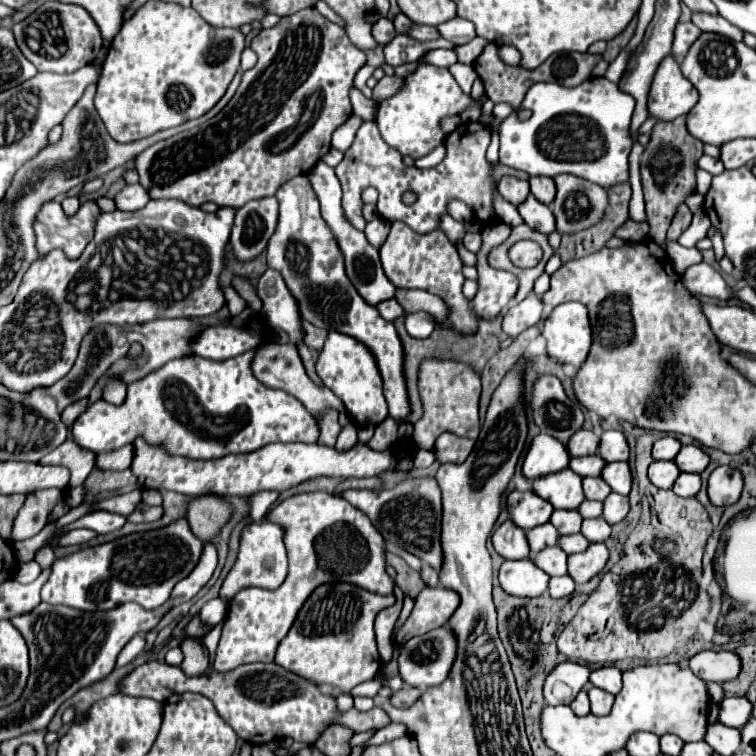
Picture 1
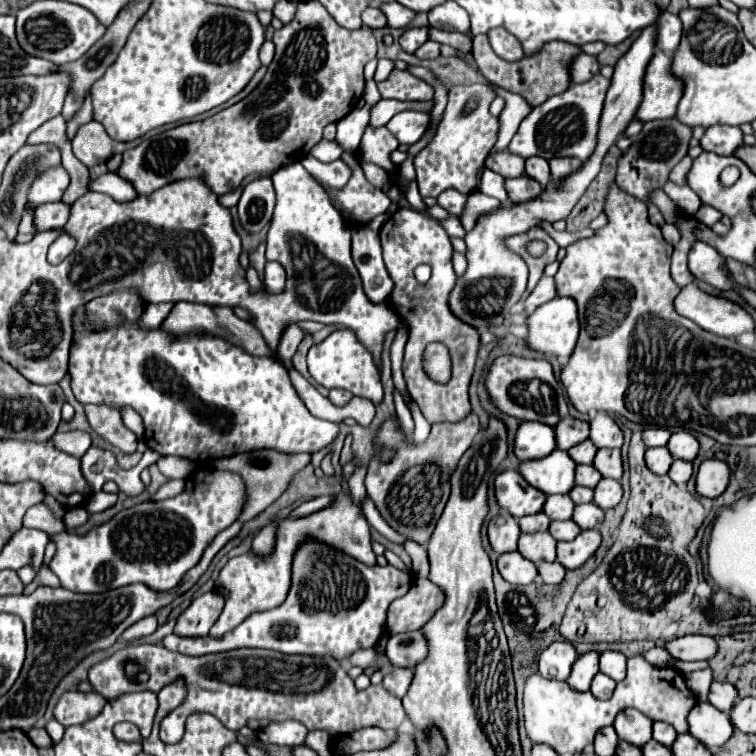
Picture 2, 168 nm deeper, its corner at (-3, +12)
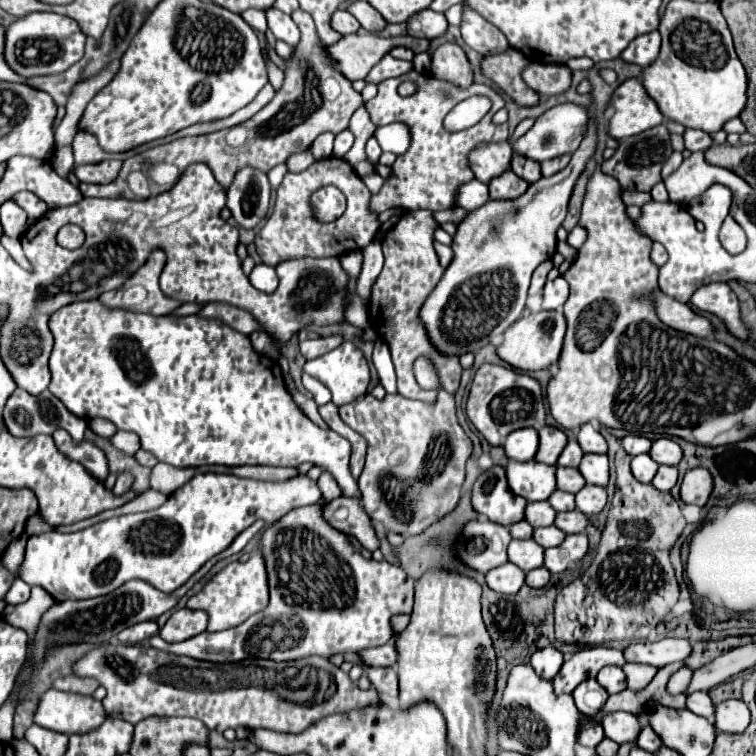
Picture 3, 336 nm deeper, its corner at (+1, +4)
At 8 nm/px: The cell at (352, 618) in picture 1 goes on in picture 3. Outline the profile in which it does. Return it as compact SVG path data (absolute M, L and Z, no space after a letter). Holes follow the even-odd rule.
M304 506L290 510L278 522L274 522L262 536L262 552L266 556L268 582L270 582L270 604L250 616L236 628L222 632L204 632L200 636L188 638L184 642L170 644L160 636L150 638L150 646L168 654L188 656L208 662L240 662L246 658L268 658L276 662L300 660L306 656L322 654L330 658L332 654L362 652L366 648L376 648L392 638L390 618L394 614L410 614L414 604L414 580L398 566L382 560L366 560L358 554L346 540L346 536L334 530L322 518L322 506Z

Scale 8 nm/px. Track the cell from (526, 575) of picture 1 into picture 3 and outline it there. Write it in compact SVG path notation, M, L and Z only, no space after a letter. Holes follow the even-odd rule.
M506 562L486 574L486 584L500 594L516 594L524 586L524 582L526 582L524 570L520 570L512 562Z

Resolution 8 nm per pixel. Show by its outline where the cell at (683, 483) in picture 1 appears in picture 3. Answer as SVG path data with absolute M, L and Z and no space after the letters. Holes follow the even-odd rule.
M660 466L656 478L652 480L652 484L656 488L666 490L666 492L672 490L676 486L676 482L678 482L678 468L674 468L674 466Z

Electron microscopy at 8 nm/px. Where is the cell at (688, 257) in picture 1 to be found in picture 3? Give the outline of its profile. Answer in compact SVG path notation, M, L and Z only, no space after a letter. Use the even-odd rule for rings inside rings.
M708 282L702 284L690 298L690 302L704 312L712 312L726 322L730 332L742 340L748 338L748 330L740 322L738 298L726 282Z

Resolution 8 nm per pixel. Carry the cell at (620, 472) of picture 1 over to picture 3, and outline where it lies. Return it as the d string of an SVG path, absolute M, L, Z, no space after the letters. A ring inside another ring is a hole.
M584 454L580 462L580 474L586 478L588 484L606 486L610 472L608 472L608 456L606 454Z

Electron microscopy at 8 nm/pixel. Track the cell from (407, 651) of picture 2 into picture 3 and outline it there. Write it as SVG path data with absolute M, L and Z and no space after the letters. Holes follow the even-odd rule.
M390 640L380 648L368 648L368 652L360 652L360 658L368 666L394 666L398 660L398 652L394 646L394 640Z

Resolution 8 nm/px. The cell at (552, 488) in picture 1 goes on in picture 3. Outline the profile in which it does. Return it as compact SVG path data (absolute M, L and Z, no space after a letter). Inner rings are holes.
M536 460L508 462L506 466L508 486L514 494L528 502L548 500L556 492L556 466L548 466Z

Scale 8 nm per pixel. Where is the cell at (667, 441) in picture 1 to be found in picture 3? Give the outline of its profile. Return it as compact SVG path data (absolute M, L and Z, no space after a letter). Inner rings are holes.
M628 434L628 436L622 440L622 444L624 444L624 450L626 450L630 456L646 454L646 452L650 452L650 448L652 448L652 442L650 442L648 438L636 436L636 434Z

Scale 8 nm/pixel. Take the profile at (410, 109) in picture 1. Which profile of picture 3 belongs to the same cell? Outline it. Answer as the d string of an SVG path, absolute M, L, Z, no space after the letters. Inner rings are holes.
M392 122L388 126L376 128L376 138L382 148L382 152L394 152L394 154L404 154L412 142L410 138L410 128L402 122Z

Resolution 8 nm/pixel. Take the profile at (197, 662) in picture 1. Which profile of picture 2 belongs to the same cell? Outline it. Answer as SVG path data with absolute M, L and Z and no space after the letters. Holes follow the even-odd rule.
M206 592L190 602L190 606L178 616L174 634L178 636L206 636L212 624L218 620L224 606L224 598L216 592Z

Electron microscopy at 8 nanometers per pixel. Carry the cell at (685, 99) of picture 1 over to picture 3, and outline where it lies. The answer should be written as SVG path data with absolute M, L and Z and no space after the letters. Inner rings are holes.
M628 78L614 92L614 116L610 120L610 136L616 140L640 134L664 122L658 104L648 96L640 78Z

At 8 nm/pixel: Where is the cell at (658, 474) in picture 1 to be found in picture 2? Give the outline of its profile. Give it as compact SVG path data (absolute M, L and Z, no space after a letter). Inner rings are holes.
M648 448L646 450L646 466L654 472L654 474L666 474L672 466L672 454L668 452L668 448Z

